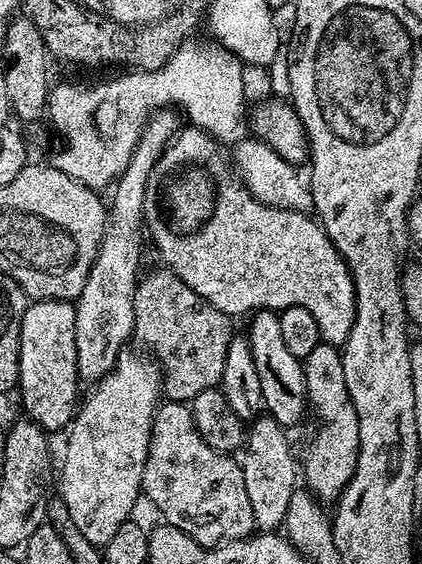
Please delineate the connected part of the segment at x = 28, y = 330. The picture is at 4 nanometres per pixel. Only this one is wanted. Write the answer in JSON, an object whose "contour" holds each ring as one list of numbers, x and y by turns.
{"contour":[[33,300,25,307,25,315,21,321,21,335,19,336,19,380,17,381,17,390,21,394,21,406,24,413,35,424,39,424,41,429,46,432,54,432,53,430,64,431,69,423,75,417,75,411,79,405,79,394,77,398,77,386,79,387,79,379,77,377,77,353,75,352,75,312,76,305,73,302,56,302,55,300]]}

